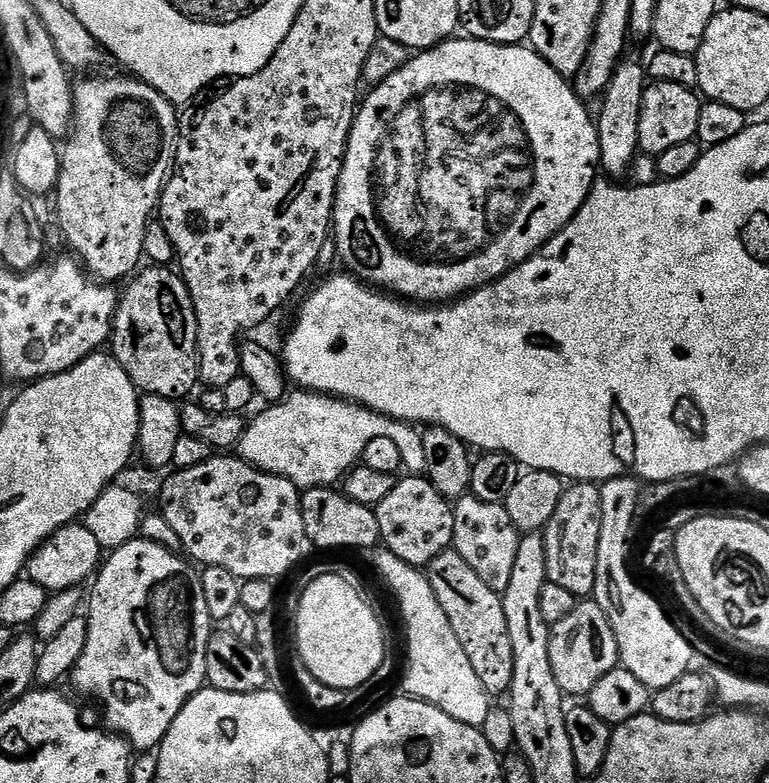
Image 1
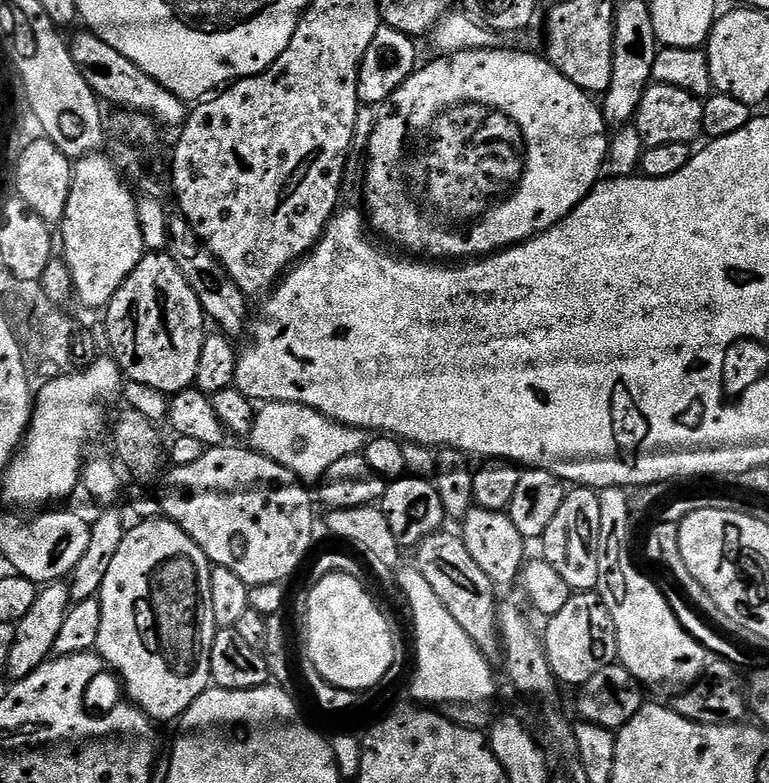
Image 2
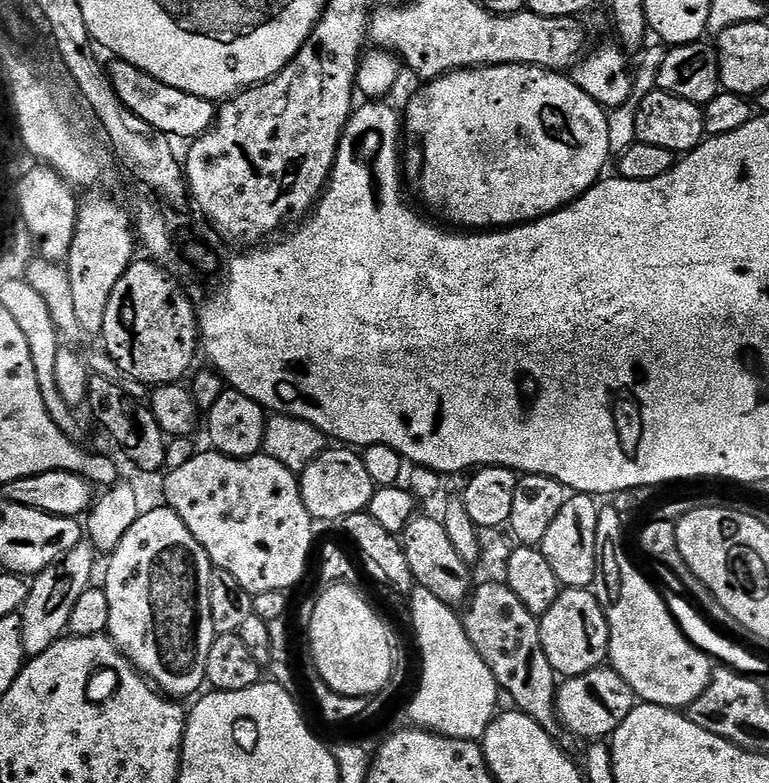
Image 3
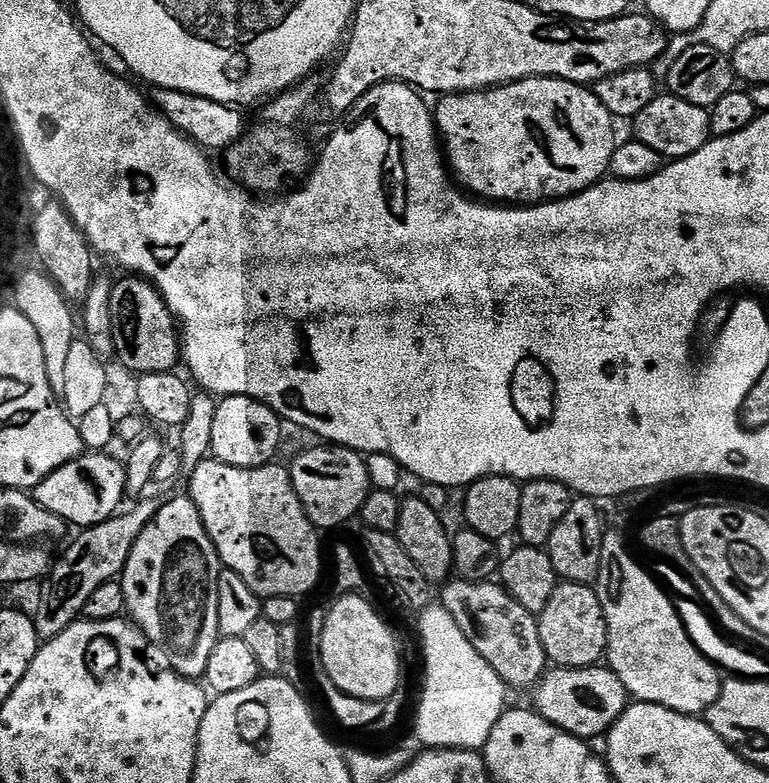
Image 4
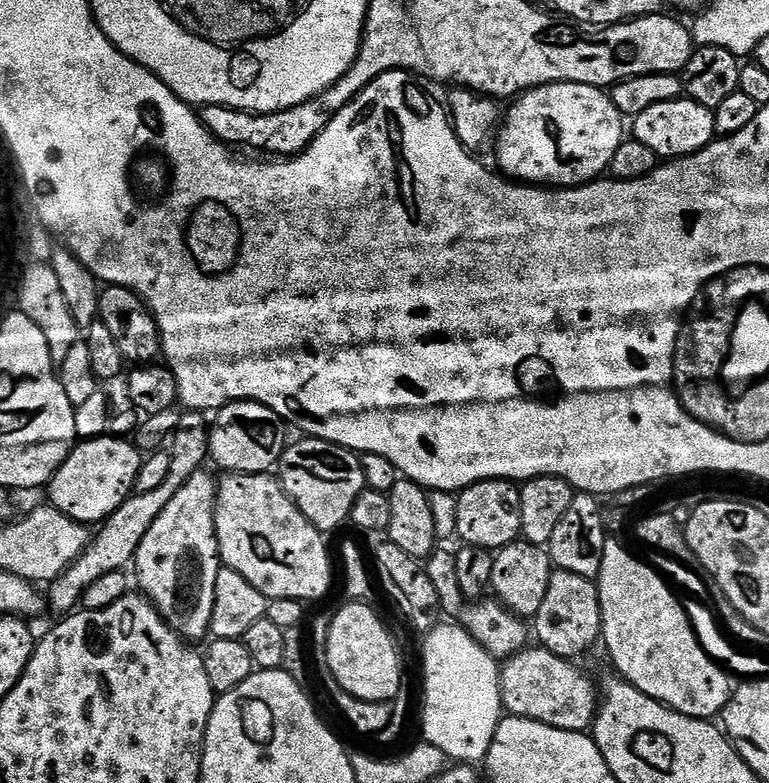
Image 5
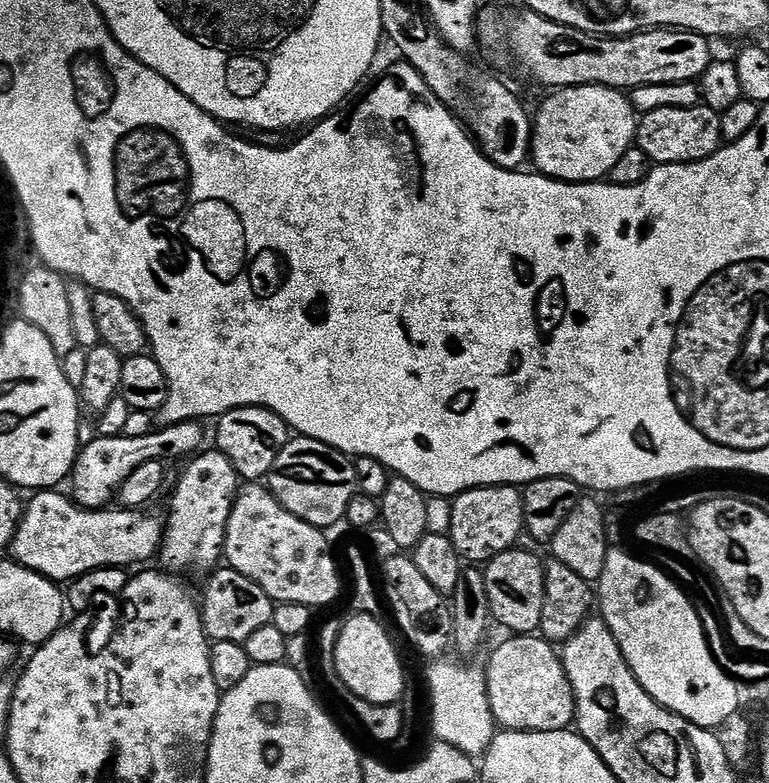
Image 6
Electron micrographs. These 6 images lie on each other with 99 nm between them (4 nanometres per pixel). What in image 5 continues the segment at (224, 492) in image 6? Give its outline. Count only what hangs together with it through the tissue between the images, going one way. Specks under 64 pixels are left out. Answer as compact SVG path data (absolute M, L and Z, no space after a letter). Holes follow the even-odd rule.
M201 470L191 476L174 494L174 498L158 514L154 526L146 530L142 542L136 551L134 580L140 583L143 595L160 612L160 616L176 633L189 642L203 641L210 632L210 618L214 612L214 582L218 582L218 574L222 567L220 547L216 537L216 486L218 480L208 470Z

